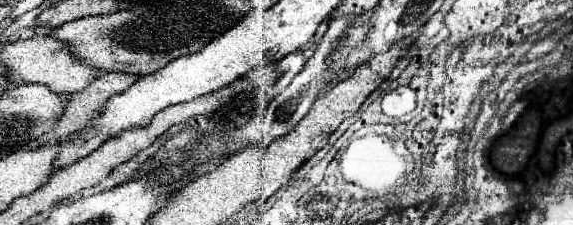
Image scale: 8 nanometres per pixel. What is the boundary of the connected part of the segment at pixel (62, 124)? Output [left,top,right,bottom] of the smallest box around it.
[37,72,137,146]

